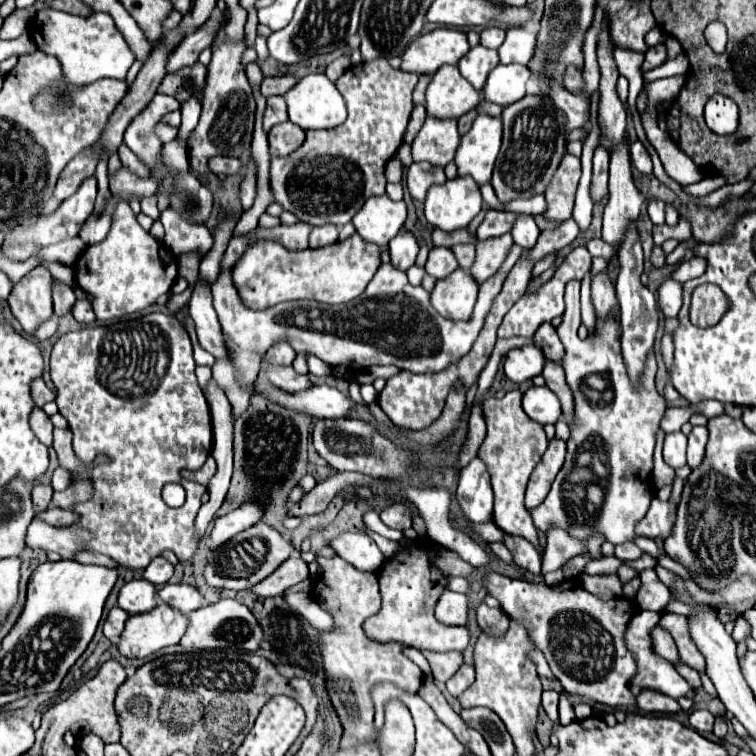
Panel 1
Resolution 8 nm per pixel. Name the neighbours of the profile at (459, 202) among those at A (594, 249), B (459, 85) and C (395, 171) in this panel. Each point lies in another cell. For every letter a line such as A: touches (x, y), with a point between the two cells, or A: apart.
A: apart
B: apart
C: apart

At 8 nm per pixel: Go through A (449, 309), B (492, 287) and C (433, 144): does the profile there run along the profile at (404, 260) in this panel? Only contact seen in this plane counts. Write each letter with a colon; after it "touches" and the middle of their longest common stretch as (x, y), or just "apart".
A: apart
B: touches (397, 268)
C: apart

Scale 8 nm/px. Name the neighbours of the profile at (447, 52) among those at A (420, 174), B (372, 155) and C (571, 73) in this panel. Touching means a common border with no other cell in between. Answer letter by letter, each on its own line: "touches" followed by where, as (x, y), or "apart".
A: apart
B: touches (410, 72)
C: apart

